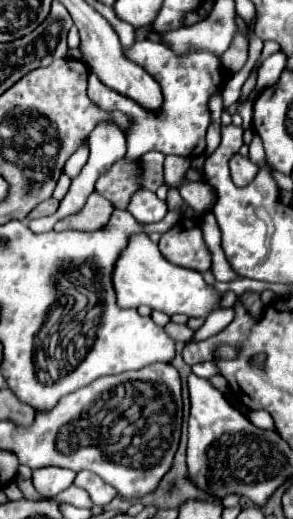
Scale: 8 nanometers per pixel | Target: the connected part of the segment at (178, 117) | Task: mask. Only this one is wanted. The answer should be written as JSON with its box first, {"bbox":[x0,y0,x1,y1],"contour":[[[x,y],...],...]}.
{"bbox":[89,40,225,160],"contour":[[[149,40],[137,42],[133,48],[124,50],[124,54],[135,64],[143,66],[159,82],[163,92],[163,106],[159,108],[159,114],[147,114],[143,106],[108,88],[95,74],[89,76],[89,98],[95,106],[99,106],[101,110],[121,110],[135,120],[135,126],[131,126],[127,134],[125,158],[133,160],[151,150],[177,156],[201,156],[205,152],[205,132],[211,120],[211,112],[207,108],[209,96],[221,92],[225,84],[221,60],[213,58],[213,54],[179,56],[171,52],[167,46]]]}

